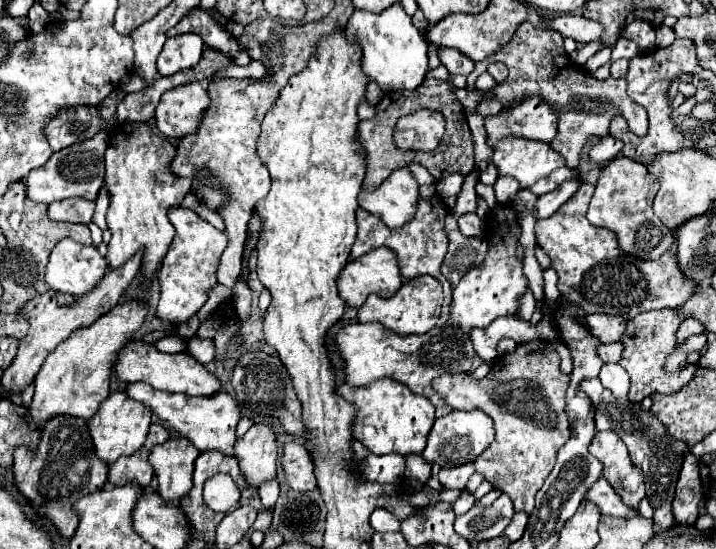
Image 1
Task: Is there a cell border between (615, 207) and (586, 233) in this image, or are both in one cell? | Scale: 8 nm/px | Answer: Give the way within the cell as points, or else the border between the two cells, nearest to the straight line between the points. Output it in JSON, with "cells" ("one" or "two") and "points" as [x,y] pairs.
{"cells":"two","points":[[594,187],[594,193],[586,214],[587,219],[595,227],[614,231],[619,247],[625,253],[641,258]]}

